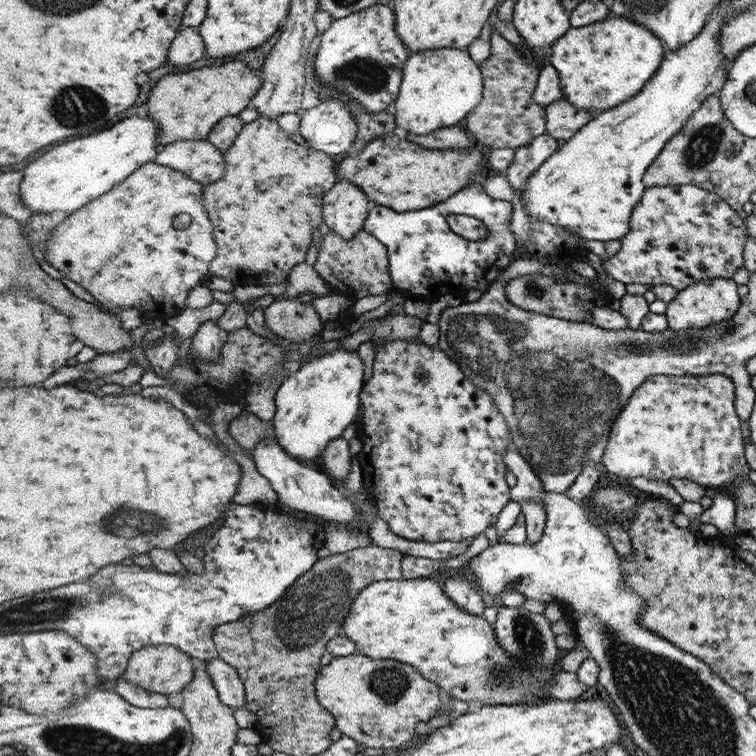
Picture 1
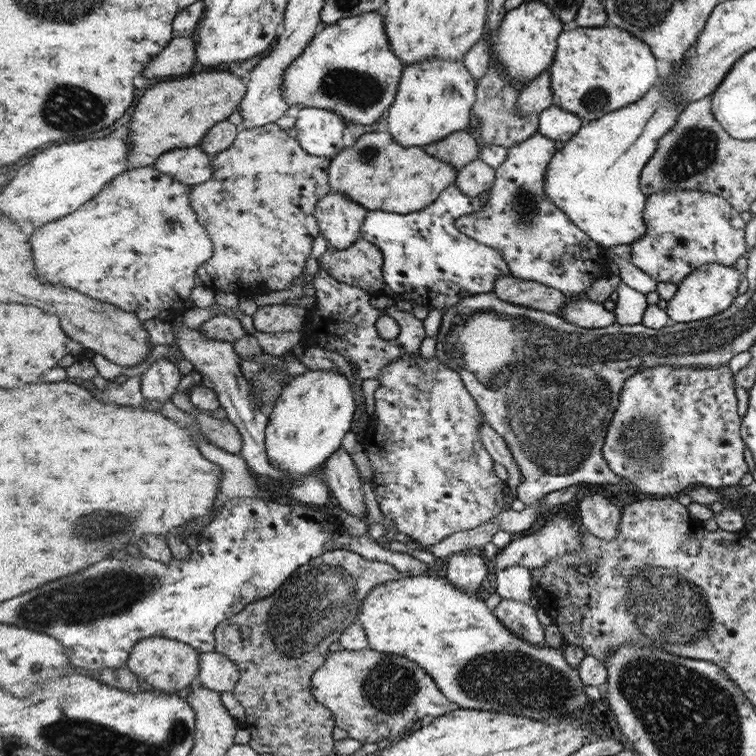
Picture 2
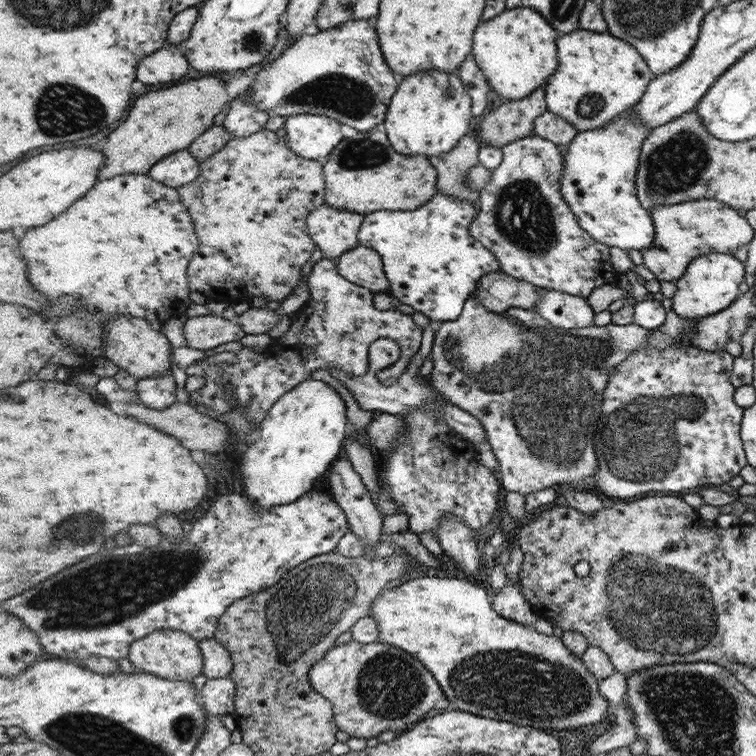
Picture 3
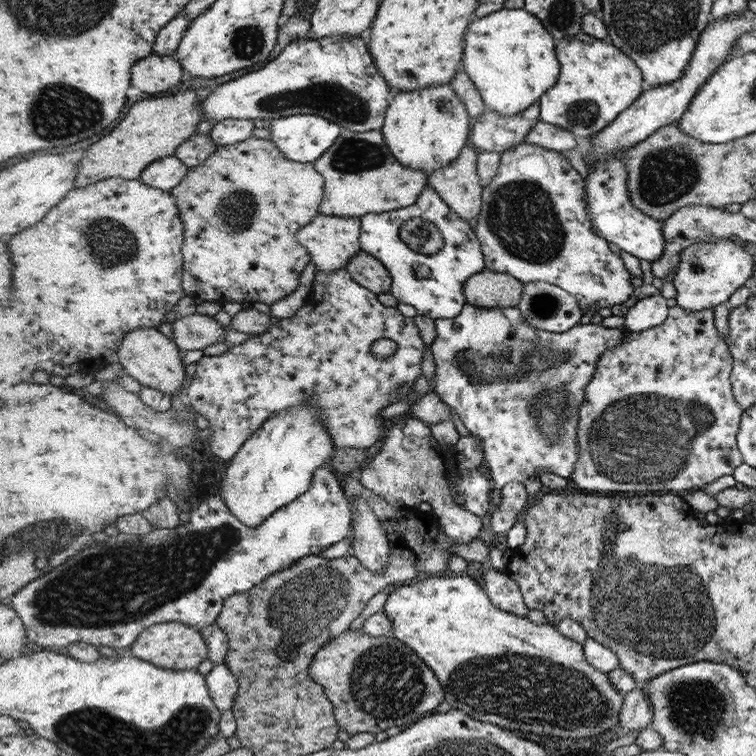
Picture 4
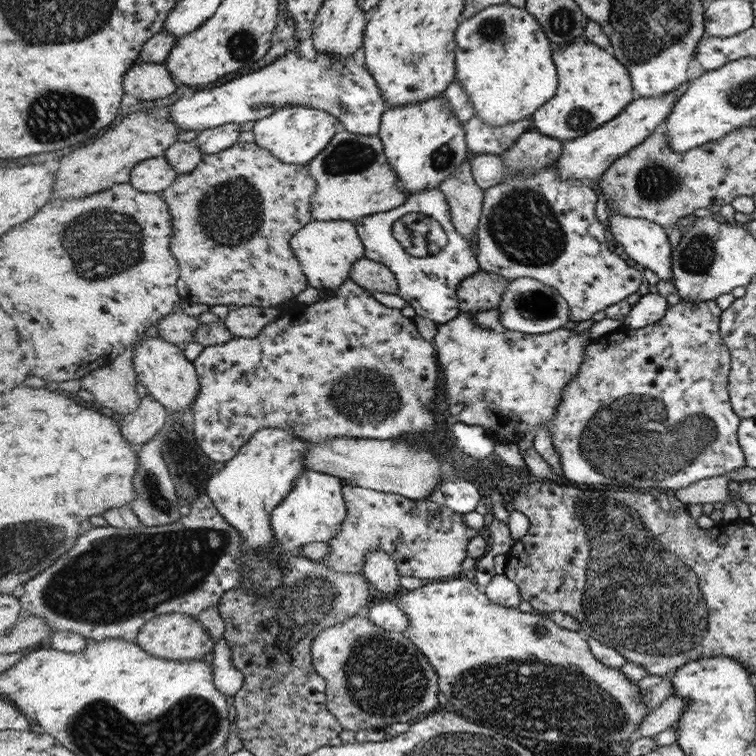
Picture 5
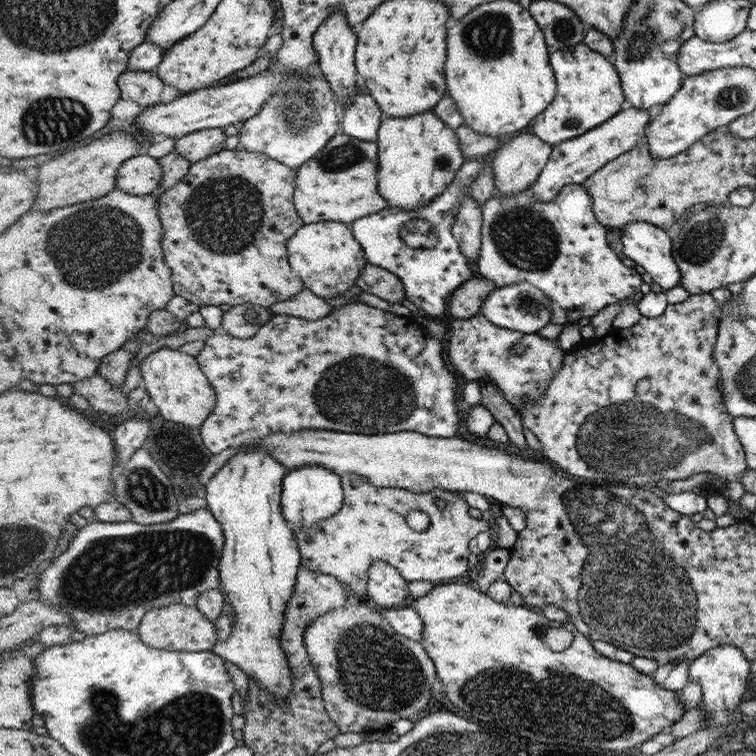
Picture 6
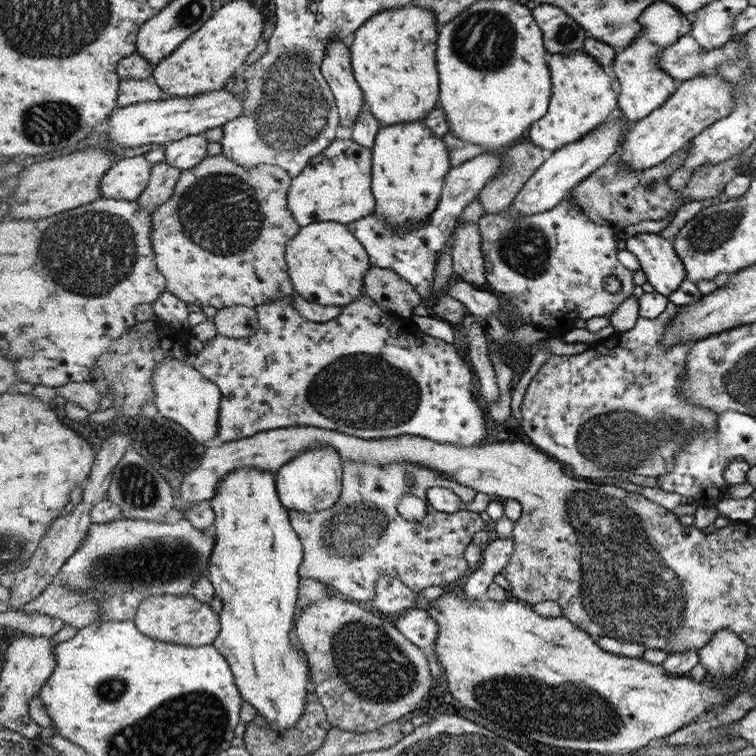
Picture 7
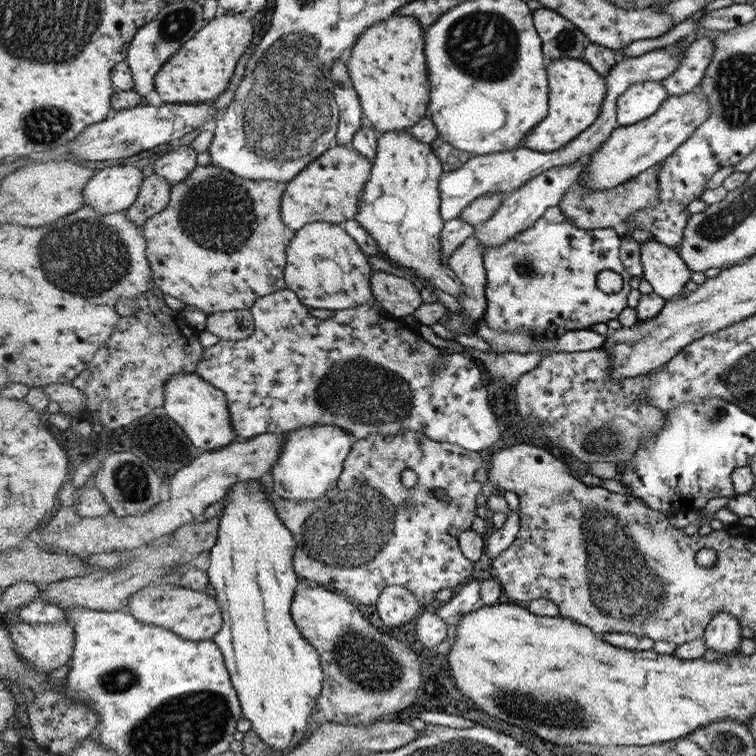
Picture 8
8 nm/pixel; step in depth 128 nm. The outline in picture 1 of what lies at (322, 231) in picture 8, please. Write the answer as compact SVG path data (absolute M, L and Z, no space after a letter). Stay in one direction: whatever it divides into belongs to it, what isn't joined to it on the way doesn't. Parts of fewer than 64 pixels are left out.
M340 180L324 195L324 222L344 240L359 234L368 215L367 194L348 180Z

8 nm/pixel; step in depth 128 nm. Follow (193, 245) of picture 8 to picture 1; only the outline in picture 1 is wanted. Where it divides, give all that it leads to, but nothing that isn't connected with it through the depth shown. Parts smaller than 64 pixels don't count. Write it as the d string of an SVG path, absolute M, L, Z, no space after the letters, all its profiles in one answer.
M260 116L243 126L243 130L239 132L238 138L225 151L224 158L226 158L226 164L228 164L227 170L224 171L224 178L218 182L209 184L204 189L206 208L208 208L208 214L212 216L212 222L215 224L216 240L220 246L219 255L212 263L212 270L208 275L208 279L214 277L228 279L234 287L239 285L265 286L282 284L290 278L291 269L304 262L306 252L308 252L308 246L312 242L312 232L322 224L322 196L326 195L326 192L330 191L332 186L336 184L336 170L334 170L336 166L334 166L334 160L330 158L328 153L315 151L314 149L310 150L310 147L305 148L304 146L300 146L274 120Z

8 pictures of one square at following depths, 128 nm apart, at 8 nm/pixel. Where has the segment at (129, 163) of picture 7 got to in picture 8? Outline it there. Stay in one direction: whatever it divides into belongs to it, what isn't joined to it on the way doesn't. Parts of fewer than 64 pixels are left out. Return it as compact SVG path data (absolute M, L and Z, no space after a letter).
M132 163L108 167L98 172L88 183L86 188L86 204L94 206L100 214L114 214L114 212L129 211L139 199L146 177L142 169Z

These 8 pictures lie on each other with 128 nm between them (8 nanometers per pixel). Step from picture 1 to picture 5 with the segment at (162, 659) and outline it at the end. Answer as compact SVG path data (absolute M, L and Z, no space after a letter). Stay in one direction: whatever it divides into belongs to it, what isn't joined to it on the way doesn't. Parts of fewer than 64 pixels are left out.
M180 612L160 615L148 621L136 641L152 655L170 660L203 659L206 654L214 653L217 645L199 617Z

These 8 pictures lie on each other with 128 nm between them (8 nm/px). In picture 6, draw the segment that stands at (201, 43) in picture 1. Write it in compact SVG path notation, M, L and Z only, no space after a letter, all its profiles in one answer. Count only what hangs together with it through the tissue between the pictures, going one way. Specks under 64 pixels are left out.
M126 72L119 81L123 89L124 100L134 100L145 107L160 105L164 92L166 92L166 82L155 72Z

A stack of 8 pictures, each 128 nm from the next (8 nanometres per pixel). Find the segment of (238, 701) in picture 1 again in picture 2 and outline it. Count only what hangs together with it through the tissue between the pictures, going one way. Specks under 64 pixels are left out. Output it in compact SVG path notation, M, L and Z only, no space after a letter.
M216 650L201 654L199 683L214 691L232 691L239 679L239 670L224 653Z

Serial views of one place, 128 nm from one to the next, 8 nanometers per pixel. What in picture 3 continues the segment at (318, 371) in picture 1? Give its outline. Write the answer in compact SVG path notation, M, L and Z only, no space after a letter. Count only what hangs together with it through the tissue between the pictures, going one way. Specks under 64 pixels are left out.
M304 380L298 387L292 388L271 407L265 420L260 423L260 432L256 442L252 443L240 460L240 480L242 480L242 496L257 508L270 510L274 506L291 504L308 491L316 488L314 482L320 478L336 460L342 448L342 440L346 435L347 414L346 403L340 394L321 380Z

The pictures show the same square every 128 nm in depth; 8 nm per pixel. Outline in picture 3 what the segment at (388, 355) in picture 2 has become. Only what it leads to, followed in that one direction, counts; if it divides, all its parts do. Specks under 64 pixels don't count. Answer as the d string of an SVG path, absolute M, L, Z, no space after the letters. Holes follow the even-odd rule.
M322 257L312 267L312 272L307 279L310 289L310 299L304 305L304 308L297 311L292 316L293 325L284 335L277 340L273 340L272 344L266 351L262 351L254 355L250 348L243 347L236 352L238 361L229 364L226 362L218 364L210 364L203 377L206 379L206 385L190 394L193 403L200 407L206 406L217 411L220 415L228 415L234 411L236 406L245 411L245 418L250 424L262 423L271 407L292 388L298 387L304 380L312 379L312 372L315 370L330 370L332 366L338 370L348 372L350 376L364 376L369 372L369 347L374 340L378 338L390 338L400 346L400 358L391 364L390 368L382 371L376 371L375 376L380 383L387 384L403 374L411 367L412 360L420 352L420 342L422 341L422 330L420 326L414 322L410 315L403 314L398 309L378 310L374 307L374 294L368 288L362 285L353 284L347 278L341 276L339 269L336 268L335 260L332 258ZM224 384L232 386L232 399L224 396Z

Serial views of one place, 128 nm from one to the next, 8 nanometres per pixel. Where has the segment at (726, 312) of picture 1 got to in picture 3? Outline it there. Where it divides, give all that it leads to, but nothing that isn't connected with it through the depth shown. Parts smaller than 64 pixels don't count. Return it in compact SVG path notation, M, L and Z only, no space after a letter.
M710 252L697 256L688 263L687 272L674 282L677 292L672 298L673 312L684 318L704 318L716 315L730 307L740 298L740 284L745 282L747 271L745 263L732 253Z

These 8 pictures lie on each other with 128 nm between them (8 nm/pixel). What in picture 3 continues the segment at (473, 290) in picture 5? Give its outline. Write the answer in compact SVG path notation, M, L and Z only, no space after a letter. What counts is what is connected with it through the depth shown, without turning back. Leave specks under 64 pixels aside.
M498 270L480 278L474 296L486 309L504 313L510 308L535 309L543 290Z

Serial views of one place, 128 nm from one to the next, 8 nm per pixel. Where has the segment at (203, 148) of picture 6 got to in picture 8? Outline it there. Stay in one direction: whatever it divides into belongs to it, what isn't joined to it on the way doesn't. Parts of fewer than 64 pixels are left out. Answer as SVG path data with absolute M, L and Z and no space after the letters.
M191 144L176 147L174 151L158 157L154 172L175 186L195 172L199 166L198 153L200 152Z

